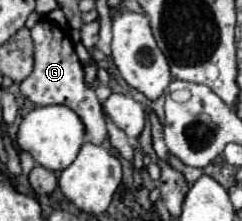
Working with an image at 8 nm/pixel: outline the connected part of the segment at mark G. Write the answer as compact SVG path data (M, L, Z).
M42 19L32 29L34 39L34 71L20 83L20 93L36 105L68 105L84 123L84 131L94 145L102 145L106 139L106 123L102 105L94 89L84 81L84 65L80 63L68 33L50 19Z

